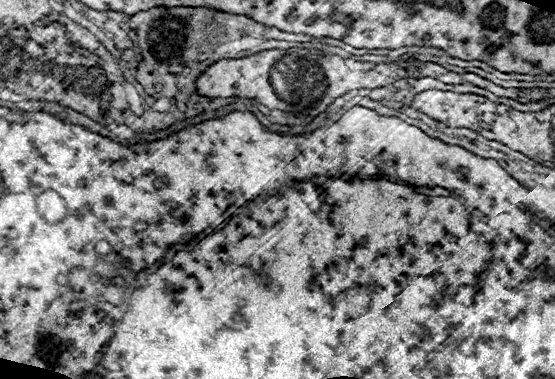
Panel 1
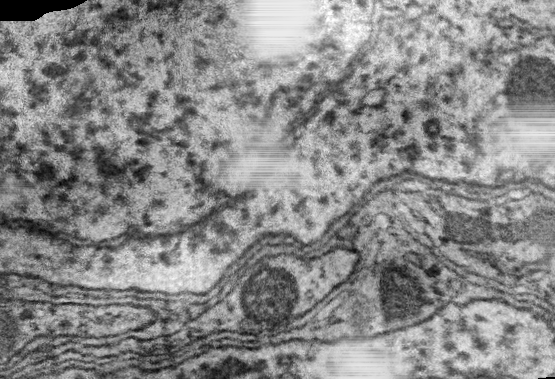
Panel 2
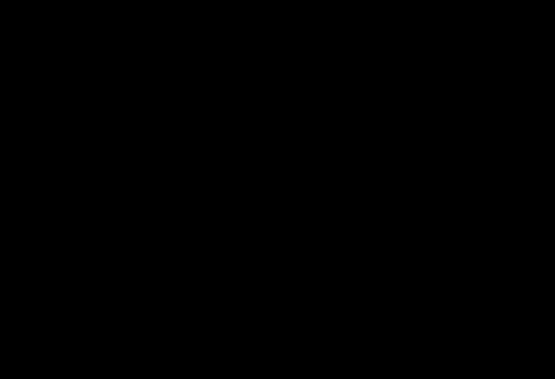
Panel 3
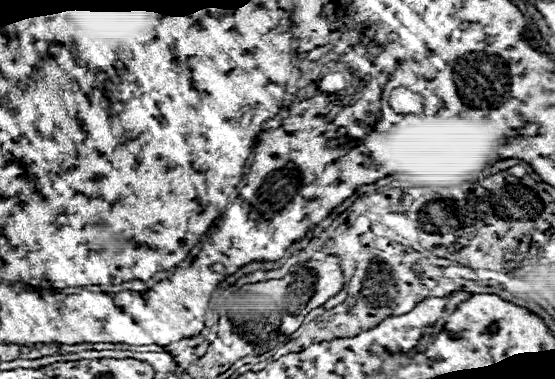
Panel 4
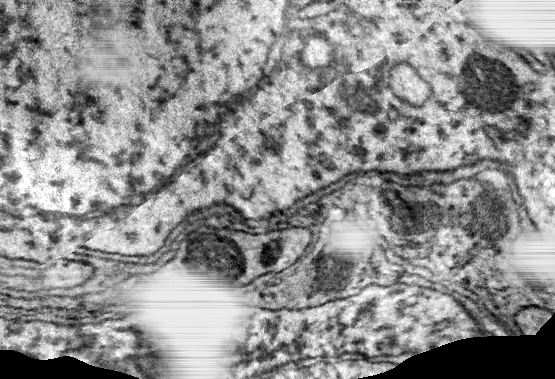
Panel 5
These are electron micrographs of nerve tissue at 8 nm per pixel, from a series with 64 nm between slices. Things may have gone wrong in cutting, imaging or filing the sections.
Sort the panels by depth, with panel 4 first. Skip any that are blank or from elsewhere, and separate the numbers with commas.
4, 5, 1, 2

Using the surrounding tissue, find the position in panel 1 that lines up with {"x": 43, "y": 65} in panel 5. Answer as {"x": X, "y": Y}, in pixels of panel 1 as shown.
{"x": 407, "y": 309}

